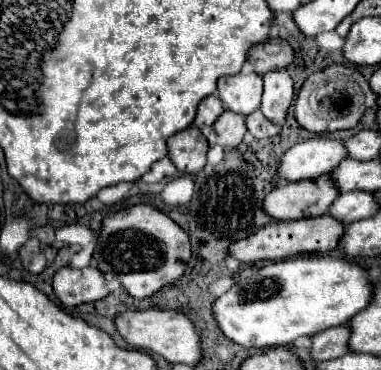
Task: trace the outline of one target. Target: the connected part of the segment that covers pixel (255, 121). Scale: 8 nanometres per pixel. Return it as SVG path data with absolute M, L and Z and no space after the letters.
M257 111L247 117L247 129L255 139L269 139L269 137L275 137L281 127L269 125L269 121L265 121L265 117L261 117L261 111Z

